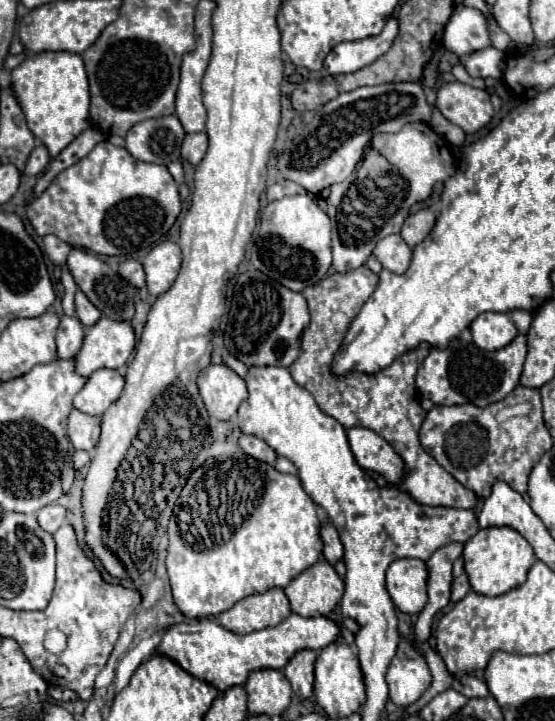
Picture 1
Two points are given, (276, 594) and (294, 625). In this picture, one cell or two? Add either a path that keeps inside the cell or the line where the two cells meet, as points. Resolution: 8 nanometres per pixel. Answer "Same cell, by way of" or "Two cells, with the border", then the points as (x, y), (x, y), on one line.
Two cells, with the border (216, 619), (228, 631), (248, 634), (266, 629), (266, 627), (275, 627), (293, 612)

